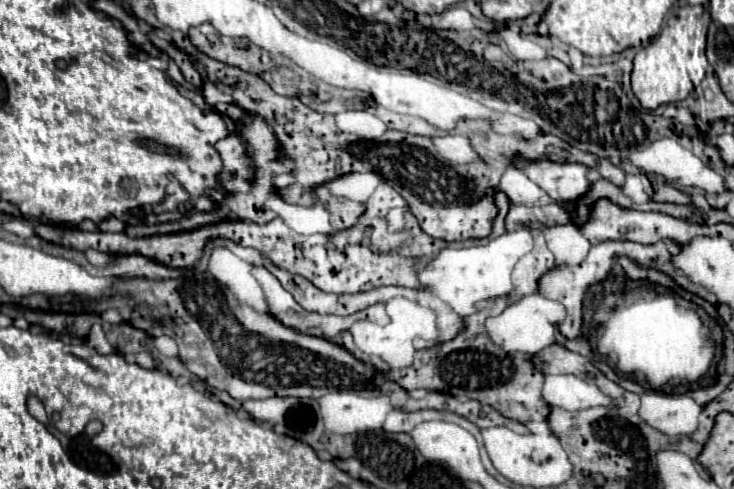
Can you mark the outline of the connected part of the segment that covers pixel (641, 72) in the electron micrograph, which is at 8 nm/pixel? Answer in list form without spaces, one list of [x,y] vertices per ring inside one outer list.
[[[704,6],[680,7],[670,15],[662,33],[648,47],[636,53],[632,69],[632,91],[644,109],[656,109],[660,105],[686,99],[694,89],[692,77],[699,77],[699,81],[705,78],[709,66],[706,38],[710,23],[711,16]]]

